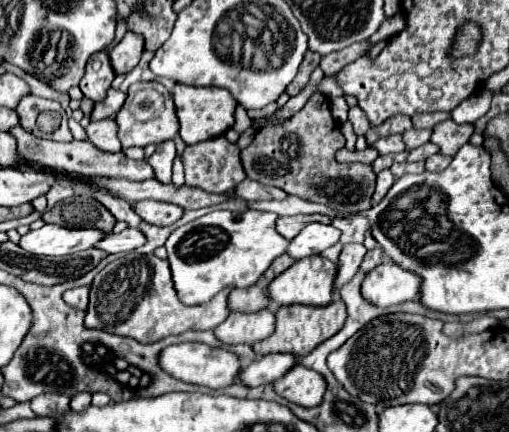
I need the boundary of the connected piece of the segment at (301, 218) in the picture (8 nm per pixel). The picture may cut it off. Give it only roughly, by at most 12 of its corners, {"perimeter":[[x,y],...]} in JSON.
{"perimeter":[[328,215],[278,217],[276,231],[292,241],[308,223],[330,223]]}

